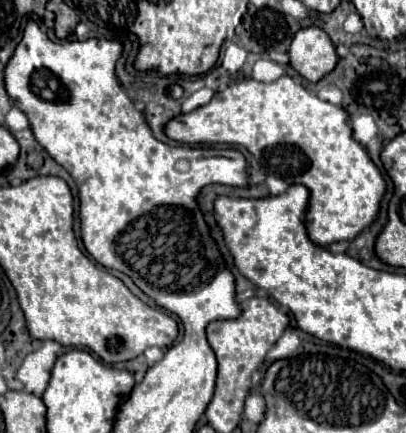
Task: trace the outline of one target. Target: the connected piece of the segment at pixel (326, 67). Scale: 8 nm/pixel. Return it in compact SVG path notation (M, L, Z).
M319 27L299 29L289 47L291 67L311 83L321 81L337 65L335 47Z

